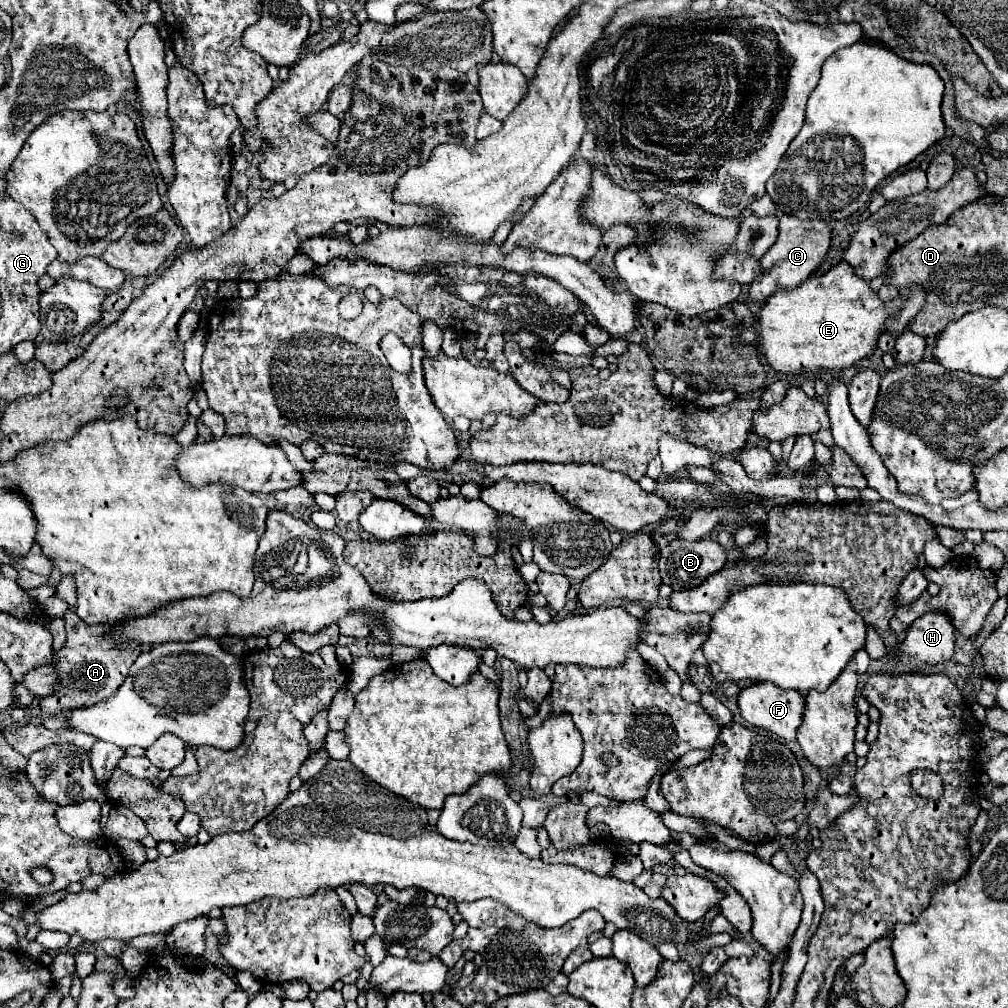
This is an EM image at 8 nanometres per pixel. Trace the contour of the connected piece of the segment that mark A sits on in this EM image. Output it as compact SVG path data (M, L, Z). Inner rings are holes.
M67 607L65 611L65 627L67 627L67 641L57 651L57 687L51 697L43 697L39 701L39 707L47 715L67 715L75 709L89 707L95 703L105 701L111 697L125 677L129 675L129 667L139 657L141 649L137 641L107 641L103 639L103 631L107 625L87 625L81 617L77 617L73 607Z

